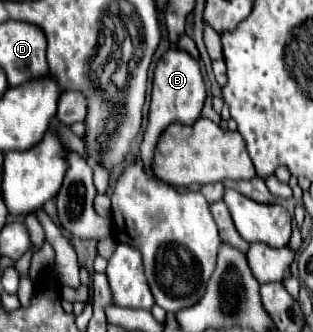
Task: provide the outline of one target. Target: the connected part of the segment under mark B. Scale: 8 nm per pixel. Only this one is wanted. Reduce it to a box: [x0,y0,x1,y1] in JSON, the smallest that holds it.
[141,48,205,178]

